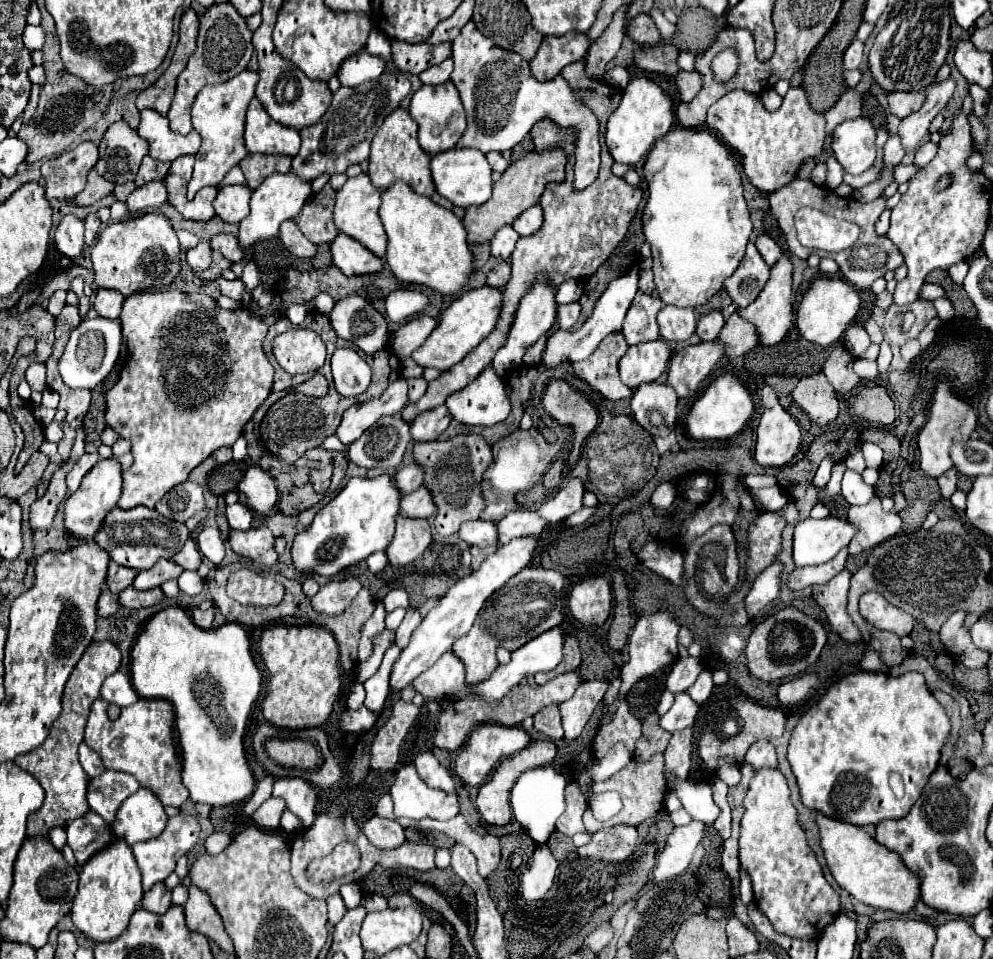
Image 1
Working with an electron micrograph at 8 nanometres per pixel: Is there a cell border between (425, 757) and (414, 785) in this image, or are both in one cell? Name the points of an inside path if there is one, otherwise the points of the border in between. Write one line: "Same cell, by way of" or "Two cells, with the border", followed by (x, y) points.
Two cells, with the border (412, 762), (415, 764), (418, 776), (421, 776), (428, 786), (444, 790), (447, 793), (458, 793)

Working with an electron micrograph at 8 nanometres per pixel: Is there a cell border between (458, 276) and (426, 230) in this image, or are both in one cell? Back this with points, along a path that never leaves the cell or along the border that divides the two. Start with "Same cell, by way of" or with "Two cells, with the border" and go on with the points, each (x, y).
Same cell, by way of (440, 252)

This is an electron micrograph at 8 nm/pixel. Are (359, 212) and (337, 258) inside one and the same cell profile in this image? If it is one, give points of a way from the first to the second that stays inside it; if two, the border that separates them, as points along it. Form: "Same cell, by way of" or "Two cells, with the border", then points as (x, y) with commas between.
Two cells, with the border (339, 233), (344, 233), (346, 236), (354, 238), (354, 240), (363, 244), (378, 258), (384, 260)

